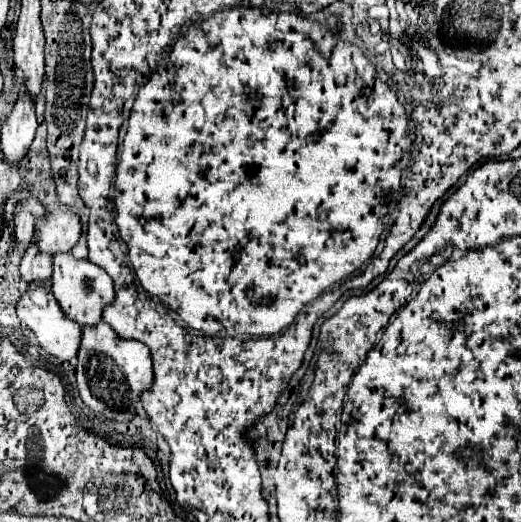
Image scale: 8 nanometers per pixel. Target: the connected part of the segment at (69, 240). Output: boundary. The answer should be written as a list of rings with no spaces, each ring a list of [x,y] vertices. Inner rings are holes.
[[[73,211],[47,213],[35,223],[35,243],[47,255],[71,251],[81,237],[81,219]]]

